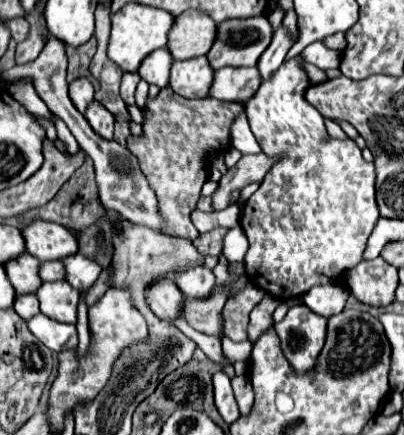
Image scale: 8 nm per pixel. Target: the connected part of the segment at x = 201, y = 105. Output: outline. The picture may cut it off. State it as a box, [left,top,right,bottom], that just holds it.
[128,87,242,237]

